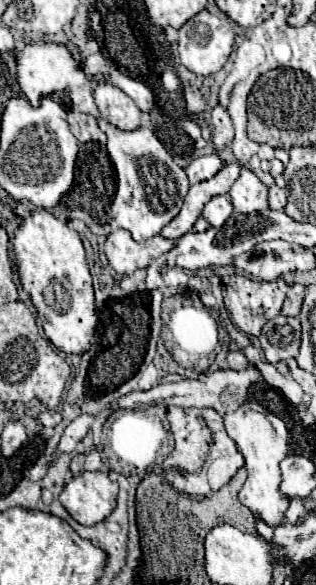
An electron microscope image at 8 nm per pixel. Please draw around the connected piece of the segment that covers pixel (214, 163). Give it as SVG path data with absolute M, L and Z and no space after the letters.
M209 154L209 156L201 156L201 158L193 160L185 168L185 172L189 176L189 182L191 184L197 184L197 182L203 182L203 180L213 178L223 166L225 166L225 162L217 154Z

